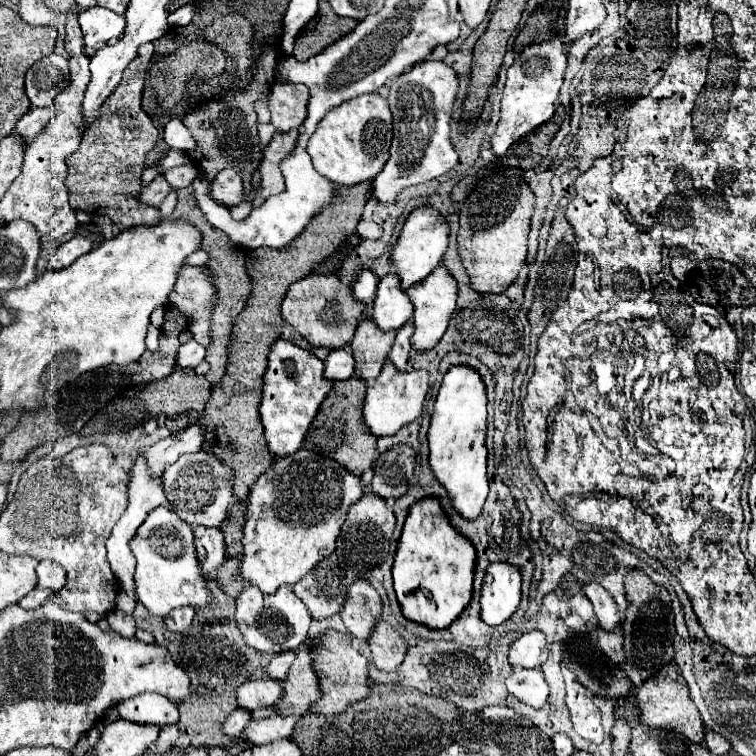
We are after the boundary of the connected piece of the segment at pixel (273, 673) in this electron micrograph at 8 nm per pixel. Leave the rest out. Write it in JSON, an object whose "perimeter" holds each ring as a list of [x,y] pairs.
{"perimeter":[[[288,650],[288,652],[282,652],[282,654],[276,654],[266,666],[264,666],[264,672],[268,678],[272,680],[284,680],[286,678],[286,672],[290,668],[290,664],[294,662],[294,650]]]}

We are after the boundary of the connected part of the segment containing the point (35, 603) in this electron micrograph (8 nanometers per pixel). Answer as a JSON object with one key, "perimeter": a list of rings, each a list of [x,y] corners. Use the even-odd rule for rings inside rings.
{"perimeter":[[[34,588],[32,592],[28,592],[28,596],[24,596],[20,600],[20,606],[26,608],[26,610],[32,610],[32,608],[38,608],[42,606],[46,600],[48,600],[50,592],[48,590],[42,590],[42,588]]]}

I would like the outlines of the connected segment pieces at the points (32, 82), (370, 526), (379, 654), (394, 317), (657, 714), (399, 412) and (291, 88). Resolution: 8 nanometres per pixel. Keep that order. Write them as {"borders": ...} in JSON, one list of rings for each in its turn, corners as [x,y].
{"borders":[[[[58,54],[40,58],[26,72],[26,96],[32,106],[50,106],[54,102],[54,96],[60,94],[68,84],[68,60]]],[[[366,492],[358,502],[350,506],[346,522],[342,524],[342,532],[336,540],[336,556],[340,560],[340,568],[352,578],[366,578],[372,570],[380,568],[390,552],[390,538],[394,526],[396,516],[386,506],[386,500],[374,496],[374,492]]],[[[382,618],[376,622],[366,642],[370,648],[370,660],[378,670],[394,672],[406,656],[404,638]]],[[[388,274],[380,280],[378,292],[374,298],[372,320],[382,332],[400,330],[410,318],[414,308],[410,308],[410,298],[398,290],[398,276]]],[[[668,664],[664,668],[660,668],[654,676],[650,676],[646,680],[646,684],[642,684],[638,688],[636,694],[636,708],[638,708],[638,718],[642,724],[646,726],[654,726],[654,728],[664,728],[664,730],[674,730],[684,734],[690,742],[702,742],[704,736],[704,724],[700,718],[698,708],[694,706],[694,702],[690,700],[688,694],[688,686],[678,670],[676,664]]],[[[386,364],[374,384],[368,386],[366,398],[362,404],[362,416],[364,424],[374,436],[392,436],[396,434],[402,426],[410,424],[412,420],[420,418],[422,414],[422,404],[428,392],[428,372],[426,370],[416,370],[416,372],[398,372],[394,364]]],[[[276,82],[270,94],[270,114],[272,124],[278,132],[288,132],[300,128],[306,120],[308,88],[292,82]]]]}

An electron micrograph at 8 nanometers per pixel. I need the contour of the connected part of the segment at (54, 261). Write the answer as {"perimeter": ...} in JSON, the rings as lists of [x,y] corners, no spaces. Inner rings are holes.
{"perimeter":[[[74,236],[72,240],[64,242],[48,260],[48,270],[62,270],[66,266],[70,266],[78,256],[90,252],[94,248],[92,240],[86,236]]]}

